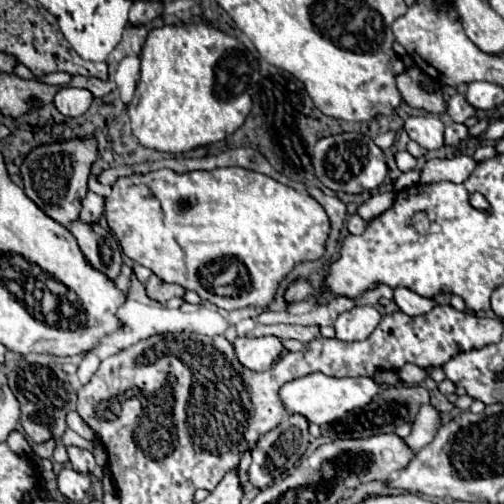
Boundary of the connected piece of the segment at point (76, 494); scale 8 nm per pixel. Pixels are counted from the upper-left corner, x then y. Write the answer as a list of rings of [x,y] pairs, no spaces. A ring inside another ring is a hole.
[[[63,467],[63,471],[59,473],[59,491],[73,501],[81,501],[87,489],[91,487],[91,481],[93,479],[87,473],[79,473],[71,467]]]

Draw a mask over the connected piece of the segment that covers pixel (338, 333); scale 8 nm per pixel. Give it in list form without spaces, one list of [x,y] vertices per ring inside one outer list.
[[[353,307],[351,311],[345,311],[335,321],[335,337],[339,341],[363,341],[367,339],[375,327],[379,325],[381,315],[375,307]]]

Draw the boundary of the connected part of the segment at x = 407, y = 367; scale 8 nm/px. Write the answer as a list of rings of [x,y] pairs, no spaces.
[[[405,363],[405,365],[403,365],[403,367],[399,367],[395,373],[397,373],[397,375],[399,375],[399,379],[401,379],[401,381],[405,381],[407,385],[419,385],[419,383],[427,377],[427,373],[425,373],[421,367],[411,365],[411,363]]]

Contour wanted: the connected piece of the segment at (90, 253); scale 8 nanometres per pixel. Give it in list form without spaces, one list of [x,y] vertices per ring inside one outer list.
[[[77,219],[69,225],[69,231],[79,241],[79,247],[85,253],[87,261],[91,265],[97,265],[97,269],[105,271],[111,279],[117,279],[123,257],[111,229],[103,227],[101,223],[83,223]]]

